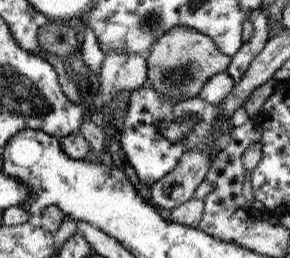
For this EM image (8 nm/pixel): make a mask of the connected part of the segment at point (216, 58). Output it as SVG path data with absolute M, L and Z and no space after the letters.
M190 27L168 29L158 38L147 57L148 80L146 86L154 88L160 96L176 102L198 97L204 83L215 74L228 70L232 61L215 46L215 42L204 33Z

